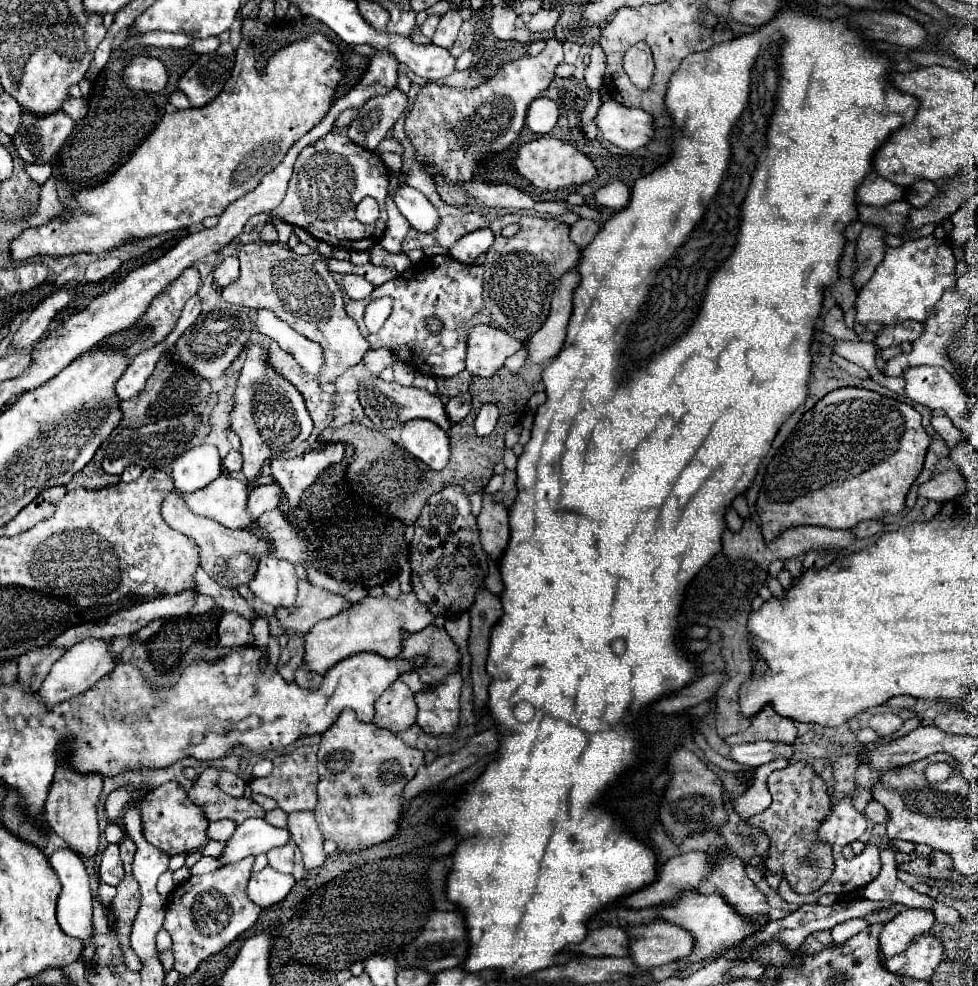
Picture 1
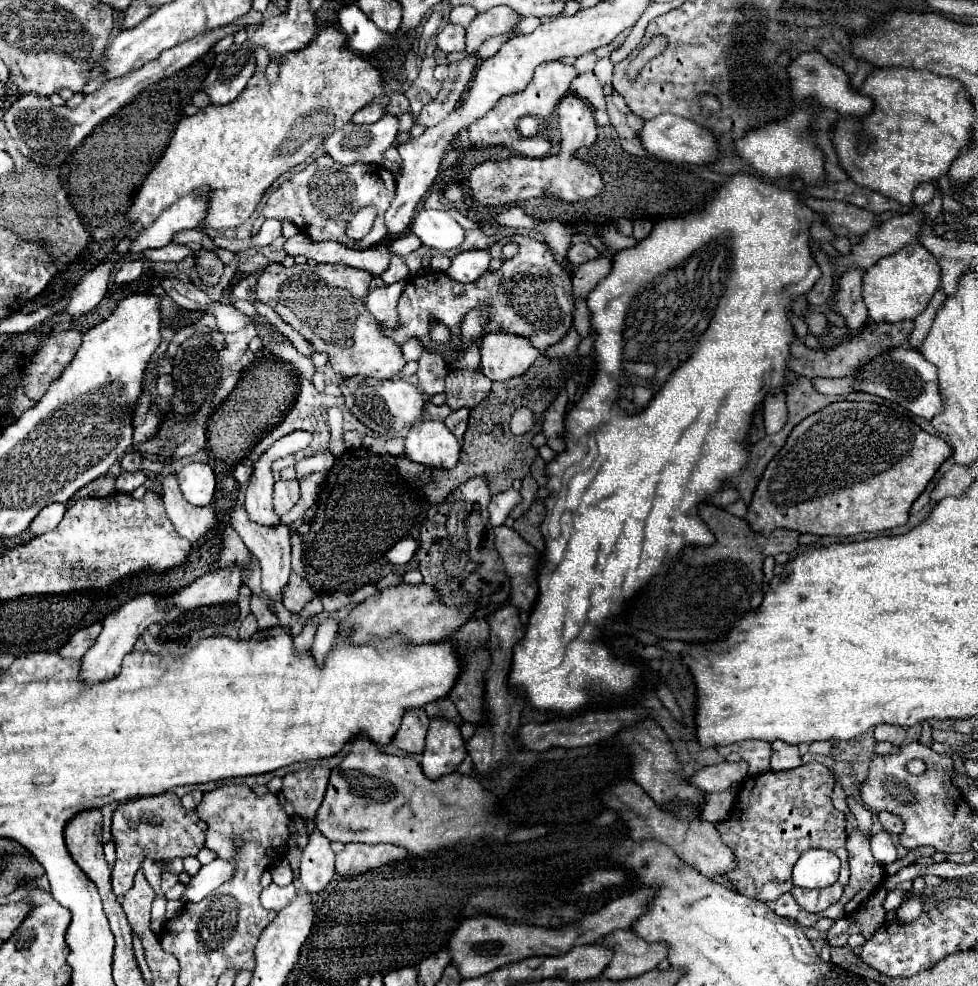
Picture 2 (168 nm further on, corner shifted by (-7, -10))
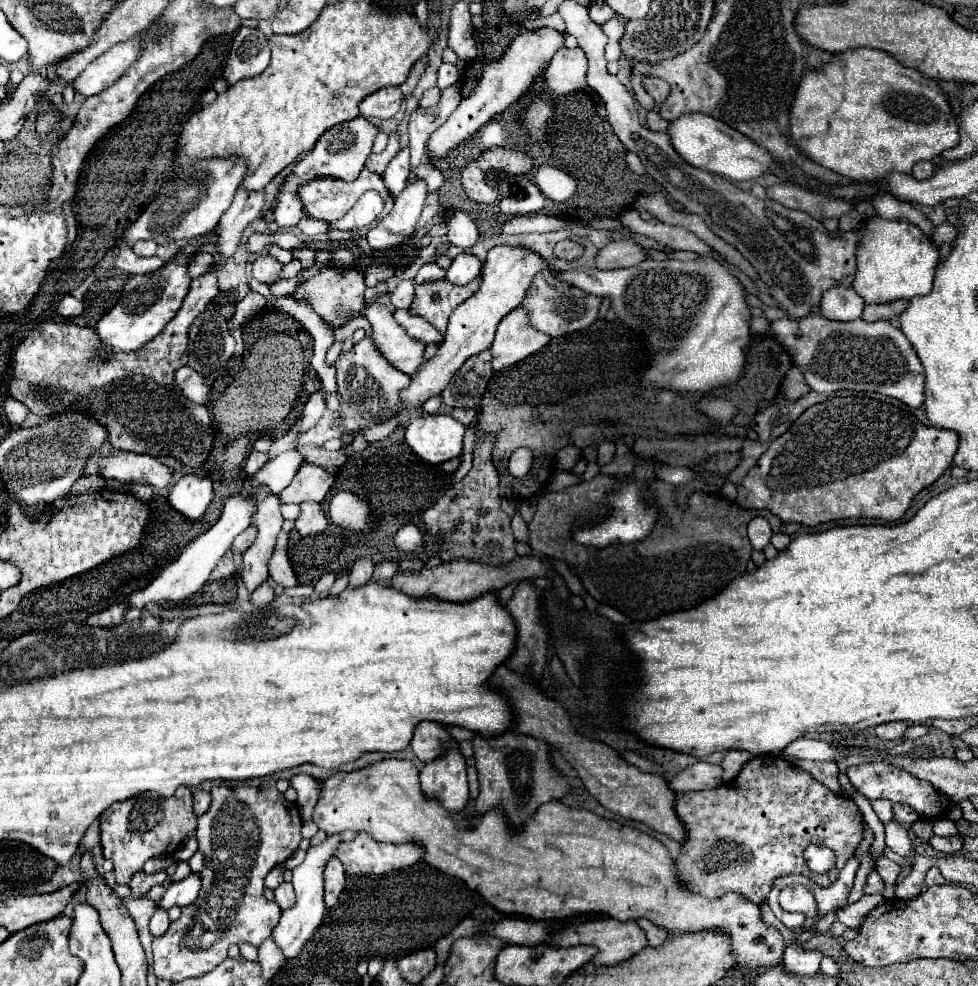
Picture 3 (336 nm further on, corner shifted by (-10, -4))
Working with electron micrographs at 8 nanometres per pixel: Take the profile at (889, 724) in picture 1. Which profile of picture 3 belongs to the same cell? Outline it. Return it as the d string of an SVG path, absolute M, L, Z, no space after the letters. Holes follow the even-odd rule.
M893 721L893 723L885 723L885 725L877 725L875 731L877 731L879 739L901 739L903 733L907 731L907 723Z

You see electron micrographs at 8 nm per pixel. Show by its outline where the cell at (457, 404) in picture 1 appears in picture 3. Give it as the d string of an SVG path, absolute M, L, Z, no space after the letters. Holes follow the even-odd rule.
M453 409L453 413L451 413L451 417L453 419L457 419L459 423L463 423L465 427L475 419L475 415L477 415L477 411L475 409Z

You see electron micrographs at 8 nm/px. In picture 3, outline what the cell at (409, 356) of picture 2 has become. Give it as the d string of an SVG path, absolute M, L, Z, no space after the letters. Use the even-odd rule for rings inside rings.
M405 309L395 311L395 319L397 319L397 323L401 323L405 327L405 331L409 335L413 335L415 339L421 339L423 343L433 343L433 341L441 343L443 341L443 335L431 323L427 323L421 317L409 315L409 311L405 311Z

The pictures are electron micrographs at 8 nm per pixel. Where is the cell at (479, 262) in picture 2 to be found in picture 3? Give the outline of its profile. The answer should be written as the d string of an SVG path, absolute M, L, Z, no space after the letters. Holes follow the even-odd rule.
M461 253L453 259L451 267L447 269L447 279L455 285L467 285L469 281L473 281L475 277L481 275L481 267L483 267L483 263L477 257L473 257L469 253Z

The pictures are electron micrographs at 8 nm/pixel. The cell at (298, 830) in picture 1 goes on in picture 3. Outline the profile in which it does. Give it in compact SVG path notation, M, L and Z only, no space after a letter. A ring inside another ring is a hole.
M333 857L325 867L325 905L327 905L327 909L331 909L339 903L343 883L345 883L345 871L341 867L341 861L337 857Z

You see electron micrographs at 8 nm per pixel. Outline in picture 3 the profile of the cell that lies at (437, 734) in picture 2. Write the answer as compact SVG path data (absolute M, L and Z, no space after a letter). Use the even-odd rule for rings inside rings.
M449 745L445 755L423 767L421 791L427 799L439 801L451 813L461 813L461 809L465 809L469 789L465 761L457 745Z

